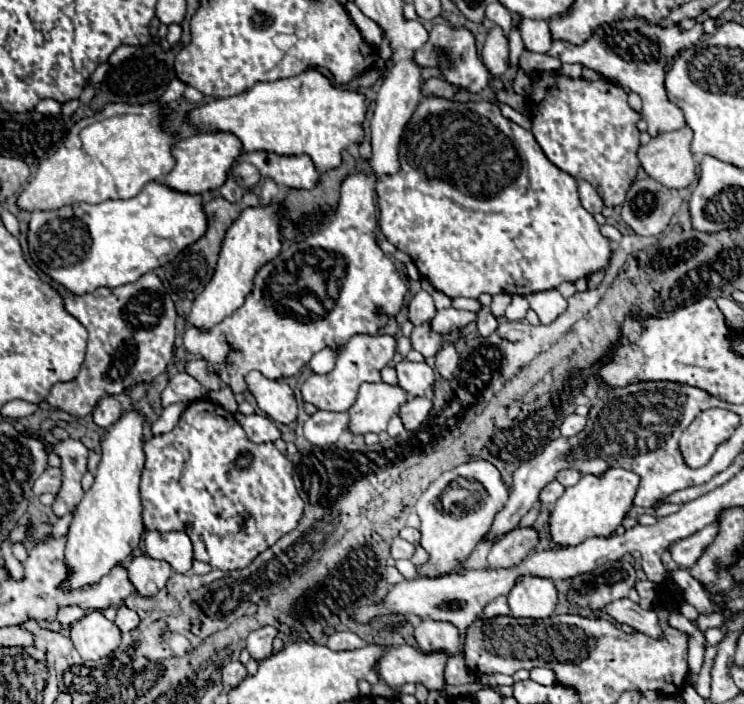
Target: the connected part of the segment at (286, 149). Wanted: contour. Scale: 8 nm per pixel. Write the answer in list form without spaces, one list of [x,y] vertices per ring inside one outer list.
[[[308,70],[292,78],[284,78],[276,82],[260,82],[248,92],[242,92],[238,96],[212,100],[192,110],[190,122],[194,122],[202,130],[224,130],[224,132],[236,134],[246,152],[266,150],[266,152],[276,152],[284,156],[308,154],[314,160],[316,168],[320,172],[326,172],[336,168],[336,160],[338,160],[338,154],[342,154],[342,150],[346,150],[350,144],[360,144],[364,140],[362,122],[366,120],[366,108],[368,108],[368,102],[364,94],[354,90],[342,90],[334,86],[318,70]]]

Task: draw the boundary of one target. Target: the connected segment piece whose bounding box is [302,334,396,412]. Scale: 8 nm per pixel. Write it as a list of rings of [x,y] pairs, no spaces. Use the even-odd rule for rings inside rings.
[[[376,334],[376,336],[354,336],[338,354],[336,366],[332,372],[318,376],[312,374],[304,384],[302,384],[302,398],[304,402],[314,404],[318,410],[330,410],[330,412],[346,412],[354,400],[356,392],[362,382],[366,380],[380,380],[380,370],[388,366],[394,358],[396,350],[396,340],[394,336],[388,334]]]

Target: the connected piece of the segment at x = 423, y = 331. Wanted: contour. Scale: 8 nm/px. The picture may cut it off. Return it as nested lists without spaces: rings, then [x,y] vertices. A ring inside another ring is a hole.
[[[424,322],[424,326],[416,326],[410,340],[412,340],[412,348],[418,350],[424,358],[434,358],[436,352],[444,346],[444,342],[454,344],[462,338],[462,330],[454,330],[448,334],[438,334],[432,330],[430,322]]]

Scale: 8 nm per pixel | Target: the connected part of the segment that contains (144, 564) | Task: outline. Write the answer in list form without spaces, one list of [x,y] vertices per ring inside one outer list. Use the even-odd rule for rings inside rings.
[[[150,556],[132,558],[128,566],[128,580],[138,590],[140,596],[156,596],[174,574],[172,566],[162,560],[154,560]]]

